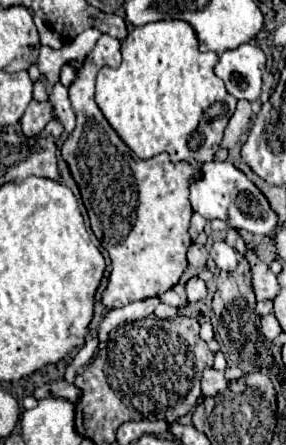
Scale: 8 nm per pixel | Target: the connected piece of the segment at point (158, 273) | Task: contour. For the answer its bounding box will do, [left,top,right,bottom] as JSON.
[61,34,195,308]

